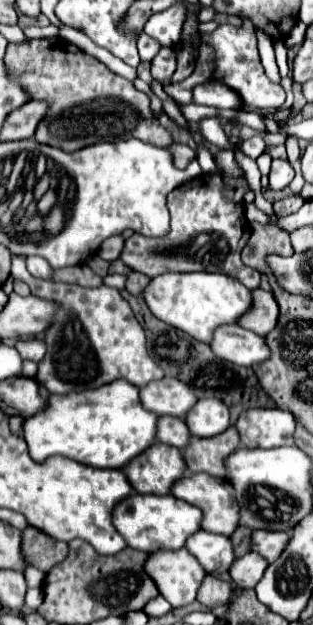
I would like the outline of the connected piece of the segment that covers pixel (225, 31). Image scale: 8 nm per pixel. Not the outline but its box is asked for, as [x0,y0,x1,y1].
[202,21,286,111]

